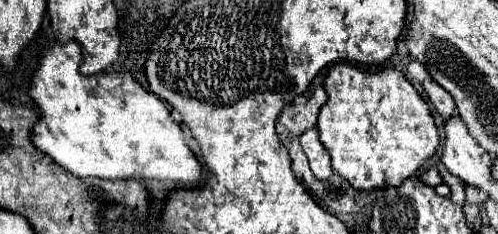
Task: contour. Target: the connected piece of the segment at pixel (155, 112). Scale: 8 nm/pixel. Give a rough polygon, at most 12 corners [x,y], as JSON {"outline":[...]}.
{"outline":[[54,43],[34,145],[76,177],[200,185],[172,109]]}

